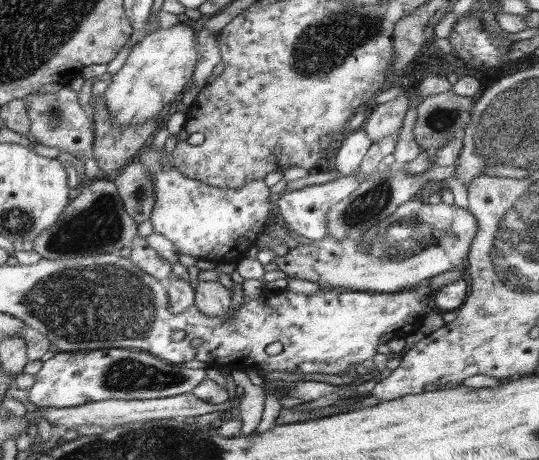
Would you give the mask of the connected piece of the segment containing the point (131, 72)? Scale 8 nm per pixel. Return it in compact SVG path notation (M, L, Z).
M179 23L146 35L132 47L125 65L112 76L112 83L102 95L103 102L109 109L111 122L126 127L146 123L151 117L157 117L190 83L198 59L198 40L190 25Z

